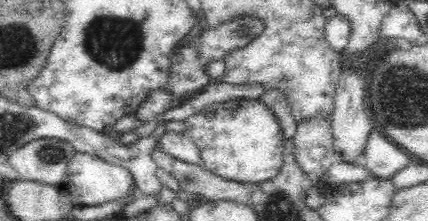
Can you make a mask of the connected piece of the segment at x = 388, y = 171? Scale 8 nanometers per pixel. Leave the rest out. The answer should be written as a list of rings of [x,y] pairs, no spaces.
[[[375,128],[368,138],[361,162],[372,177],[393,179],[405,169],[410,158]]]

